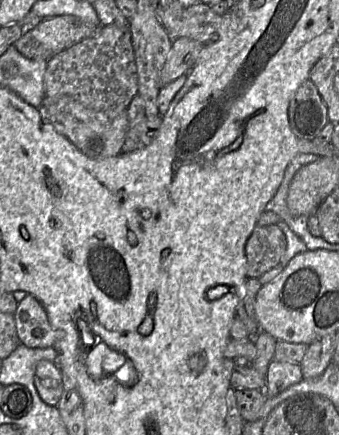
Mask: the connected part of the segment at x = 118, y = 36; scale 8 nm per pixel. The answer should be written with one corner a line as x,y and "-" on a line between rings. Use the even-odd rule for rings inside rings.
100,26
91,37
52,57
44,75
46,96
66,95
94,111
127,111
138,89
138,72
129,26

